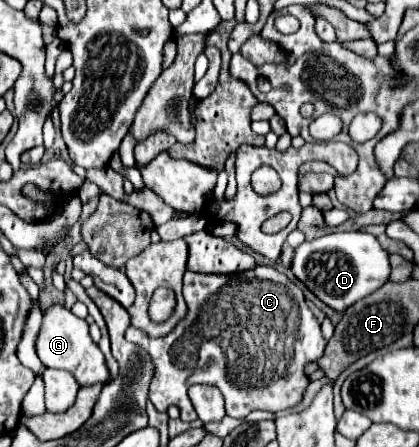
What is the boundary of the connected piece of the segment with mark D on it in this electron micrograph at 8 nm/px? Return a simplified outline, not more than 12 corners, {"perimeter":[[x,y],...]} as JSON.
{"perimeter":[[364,231],[296,247],[290,269],[336,311],[382,287],[388,253]]}

